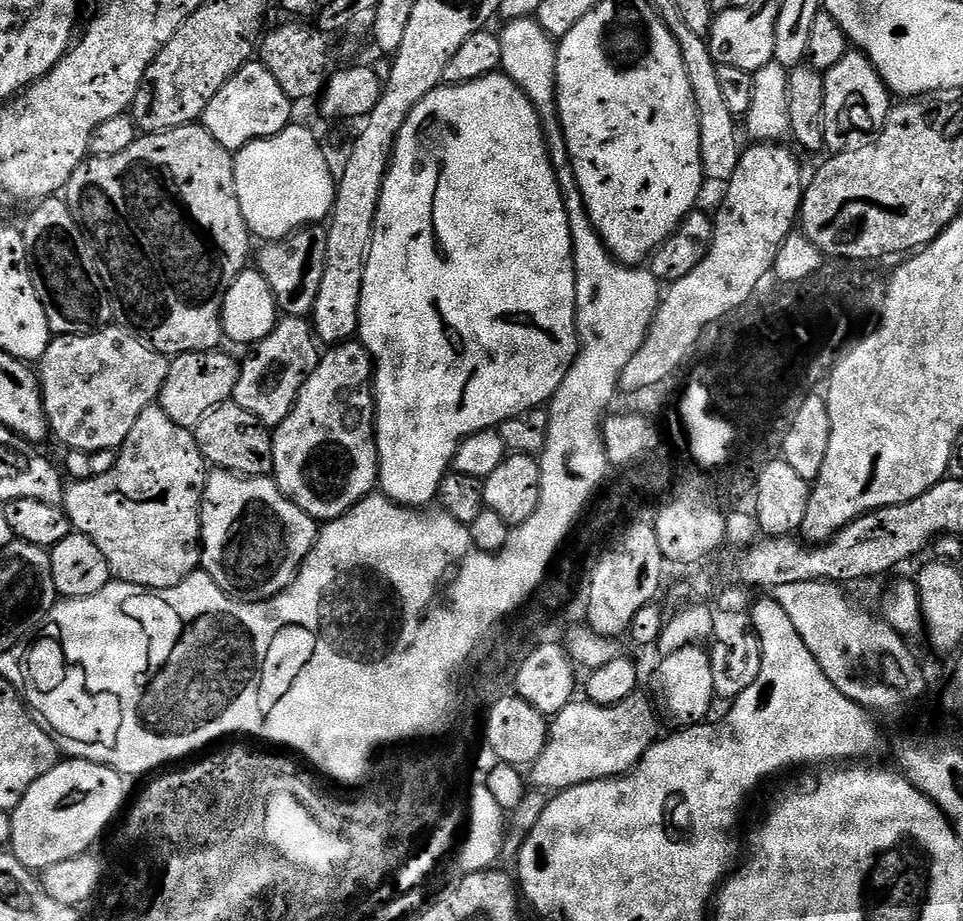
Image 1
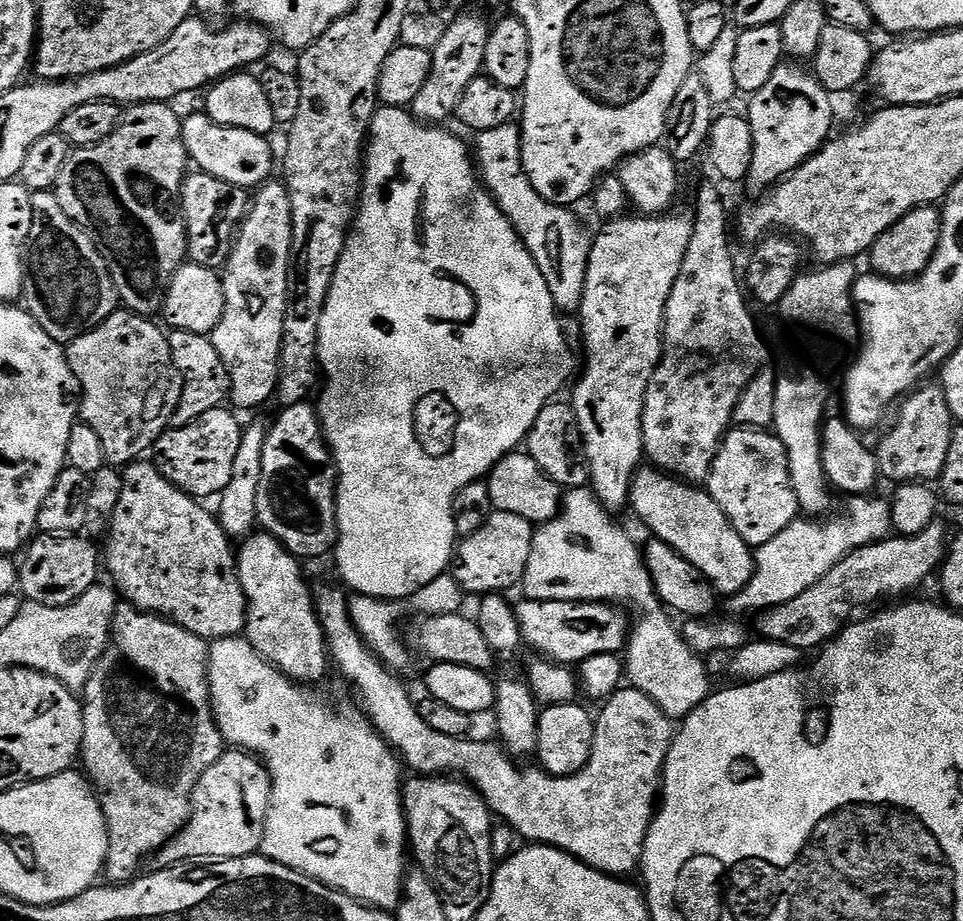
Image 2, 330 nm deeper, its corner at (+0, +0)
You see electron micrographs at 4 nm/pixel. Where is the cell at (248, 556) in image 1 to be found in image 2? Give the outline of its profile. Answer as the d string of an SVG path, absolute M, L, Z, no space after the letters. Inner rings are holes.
M263 530L249 535L240 545L236 569L248 603L248 621L244 623L243 635L252 643L254 650L262 654L264 660L270 661L285 676L299 683L315 684L314 682L323 678L324 671L330 668L330 653L324 639L324 628L320 624L319 616L316 615L316 601L310 588L308 592L308 580L300 569L301 561L285 548L281 540L276 540Z

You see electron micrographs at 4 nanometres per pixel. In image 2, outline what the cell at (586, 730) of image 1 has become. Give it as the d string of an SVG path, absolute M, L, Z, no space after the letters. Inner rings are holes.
M320 588L315 589L314 599L316 601L316 615L320 618L320 624L324 628L324 639L328 645L328 650L330 653L331 663L334 668L337 668L346 679L352 683L352 688L354 691L360 695L359 703L362 705L363 711L374 721L377 729L382 733L385 740L392 745L393 749L403 759L405 763L408 763L418 772L418 774L423 774L428 778L444 777L444 778L459 778L472 785L477 792L483 796L486 803L488 803L489 809L497 817L500 816L517 832L520 836L525 836L525 841L531 842L533 844L549 844L552 848L561 848L563 852L569 852L572 856L576 856L584 864L589 864L594 870L599 872L604 872L608 876L618 876L621 878L631 877L631 872L641 867L644 858L644 843L647 842L648 831L652 825L653 819L658 811L658 797L662 792L662 781L664 779L664 768L665 764L668 763L668 756L672 753L672 743L674 741L674 720L673 717L667 716L661 708L658 707L655 702L652 701L649 696L642 694L637 688L631 686L621 687L619 690L612 693L612 695L607 698L604 709L601 710L600 716L598 712L598 719L596 720L596 742L595 746L592 748L592 757L590 762L586 767L581 770L578 774L573 776L551 776L549 772L544 771L543 768L539 766L533 766L533 768L528 768L523 772L519 768L517 761L513 759L511 755L499 743L487 744L484 740L472 740L473 738L465 738L459 740L458 738L450 738L446 734L438 734L438 730L434 730L434 726L430 726L430 722L426 722L422 718L419 707L408 697L408 692L404 689L404 684L391 672L389 665L385 661L381 660L368 644L361 638L360 632L352 624L352 614L350 611L349 603L347 599L343 598L339 590L336 588Z

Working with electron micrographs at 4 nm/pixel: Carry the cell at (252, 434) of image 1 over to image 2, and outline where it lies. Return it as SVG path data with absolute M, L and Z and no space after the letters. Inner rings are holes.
M227 407L209 408L201 411L197 420L184 424L181 428L165 430L154 445L155 459L159 461L161 474L173 484L187 492L189 496L205 498L219 497L230 484L234 474L234 462L239 447L244 440L245 429L240 428L240 420L235 411L227 412Z

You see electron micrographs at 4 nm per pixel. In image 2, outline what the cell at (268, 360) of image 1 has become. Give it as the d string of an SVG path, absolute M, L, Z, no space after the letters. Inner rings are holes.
M269 182L255 196L256 205L243 217L222 272L226 311L223 321L210 336L212 345L218 350L228 371L232 383L230 400L237 404L237 409L260 408L277 393L280 383L280 351L284 345L284 323L290 303L290 269L294 264L292 203L287 187L283 183Z

